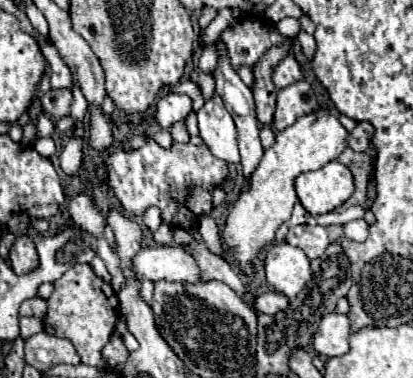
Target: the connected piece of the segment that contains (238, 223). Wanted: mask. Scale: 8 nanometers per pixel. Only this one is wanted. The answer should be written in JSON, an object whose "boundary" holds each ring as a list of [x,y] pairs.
{"boundary":[[[316,110],[298,118],[290,128],[276,134],[274,146],[264,150],[264,156],[250,176],[248,188],[240,192],[226,218],[222,240],[234,254],[238,268],[244,276],[254,276],[254,260],[260,250],[274,242],[274,232],[290,218],[294,204],[298,202],[294,192],[294,180],[300,172],[318,170],[326,162],[334,160],[346,148],[346,130],[334,114],[328,110]]]}

